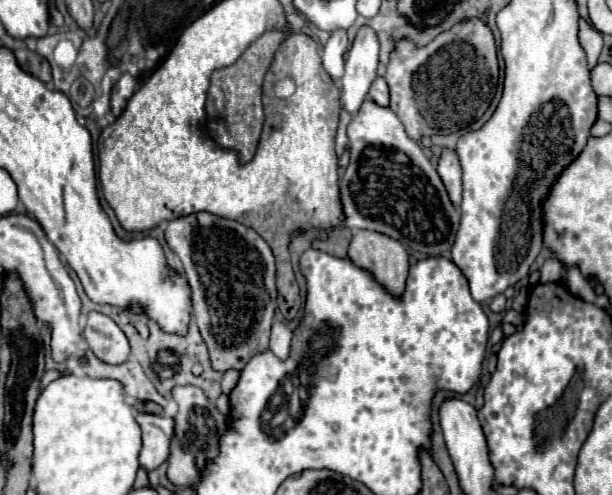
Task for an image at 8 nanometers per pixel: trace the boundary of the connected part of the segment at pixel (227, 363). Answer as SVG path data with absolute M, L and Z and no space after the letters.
M193 213L169 221L165 239L183 263L183 273L191 287L193 319L197 321L201 337L209 349L211 367L219 373L229 369L241 371L253 355L269 349L269 335L277 311L277 267L269 243L251 227L211 213Z

